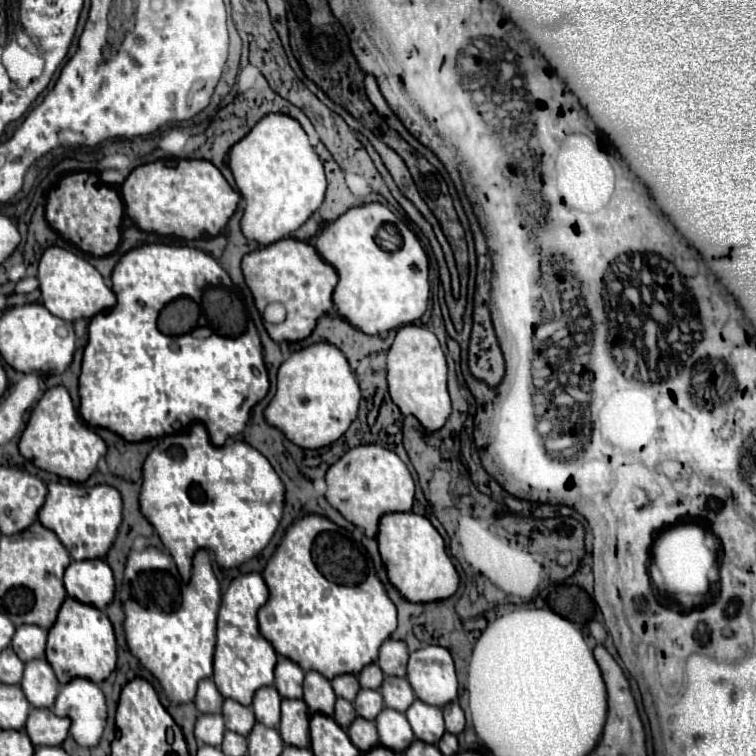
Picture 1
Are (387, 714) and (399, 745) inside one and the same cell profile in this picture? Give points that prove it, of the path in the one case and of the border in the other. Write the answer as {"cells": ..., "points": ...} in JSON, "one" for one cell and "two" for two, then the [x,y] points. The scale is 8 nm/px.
{"cells":"one","points":[[390,739]]}

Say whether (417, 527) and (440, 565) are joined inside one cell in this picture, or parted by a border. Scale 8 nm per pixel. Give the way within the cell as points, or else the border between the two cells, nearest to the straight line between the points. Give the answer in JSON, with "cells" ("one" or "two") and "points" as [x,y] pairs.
{"cells":"one","points":[[438,565]]}

